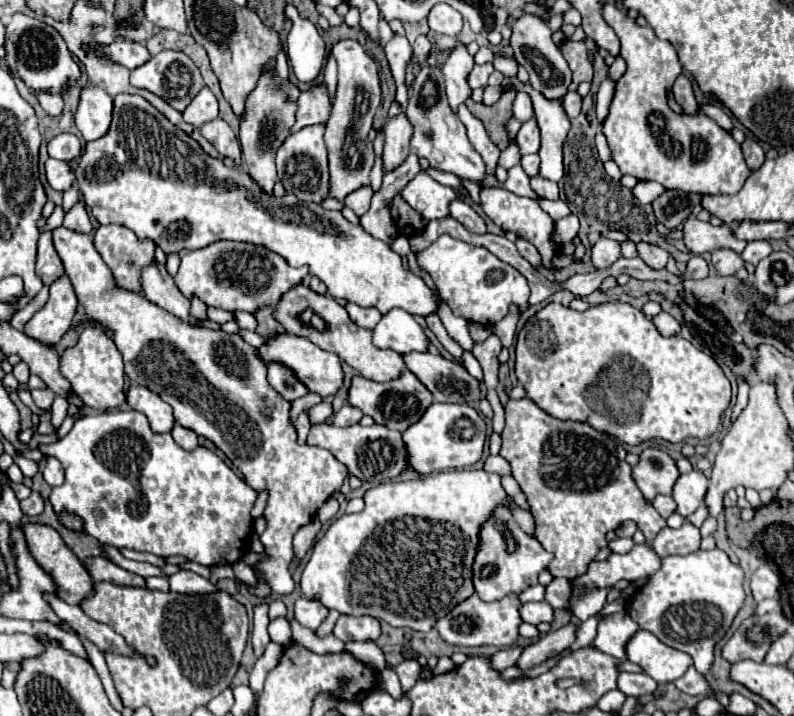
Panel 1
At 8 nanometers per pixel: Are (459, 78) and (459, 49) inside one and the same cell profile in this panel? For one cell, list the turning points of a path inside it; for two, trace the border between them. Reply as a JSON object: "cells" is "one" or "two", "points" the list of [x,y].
{"cells":"one","points":[[457,64]]}

